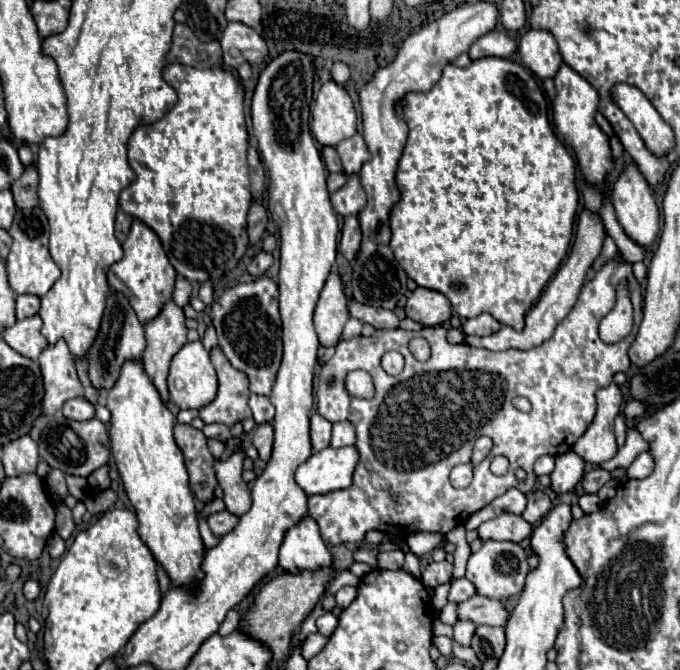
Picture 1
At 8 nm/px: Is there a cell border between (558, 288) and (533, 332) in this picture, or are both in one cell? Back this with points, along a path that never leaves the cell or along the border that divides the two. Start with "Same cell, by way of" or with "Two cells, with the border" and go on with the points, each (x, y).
Same cell, by way of (533, 323)

